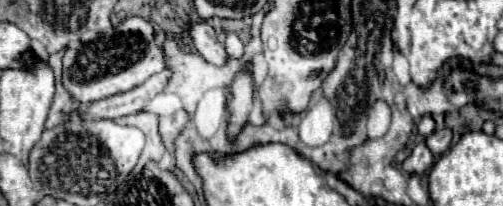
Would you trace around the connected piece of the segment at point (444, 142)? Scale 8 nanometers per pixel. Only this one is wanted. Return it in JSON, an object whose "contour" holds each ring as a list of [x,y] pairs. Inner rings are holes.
{"contour":[[[445,128],[445,130],[433,132],[429,138],[425,138],[425,144],[427,144],[427,148],[437,156],[437,154],[443,154],[443,152],[449,150],[449,146],[451,146],[451,138],[453,138],[451,130]]]}

